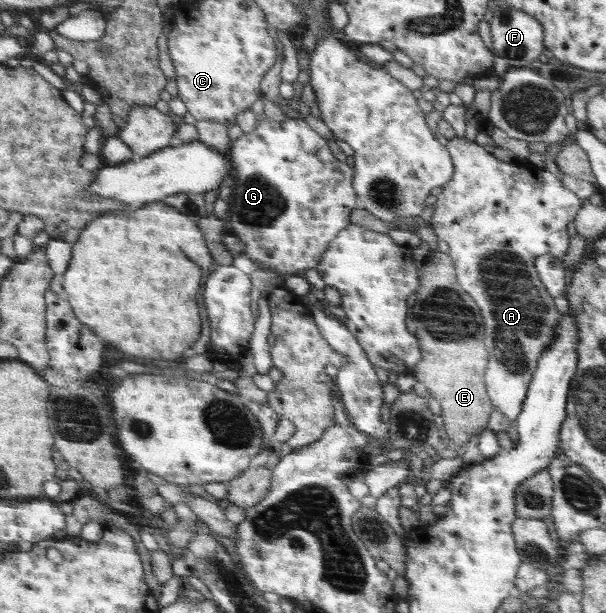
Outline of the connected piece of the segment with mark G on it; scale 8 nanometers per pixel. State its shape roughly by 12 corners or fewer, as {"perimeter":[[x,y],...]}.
{"perimeter":[[311,122],[232,142],[228,232],[267,271],[315,268],[360,209]]}

